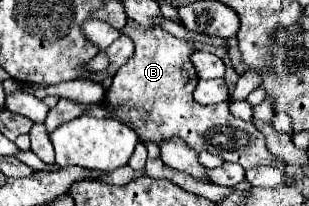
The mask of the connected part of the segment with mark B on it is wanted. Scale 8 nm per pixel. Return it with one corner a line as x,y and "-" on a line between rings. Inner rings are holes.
127,20
123,32
133,40
133,56
117,70
113,84
105,94
105,108
129,124
139,138
161,144
167,138
181,138
197,152
207,150
221,154
225,162
241,164
245,170
255,166
275,166
285,172
285,160
271,154
265,136
245,120
235,118
229,112
227,102
203,106
193,100
193,88
197,86
197,72
189,60
195,50
193,44
171,36
159,26
145,28

